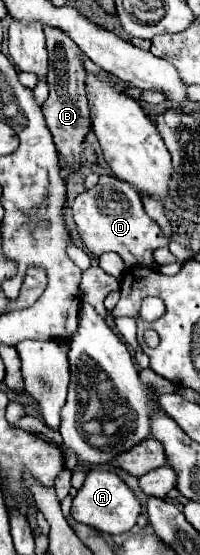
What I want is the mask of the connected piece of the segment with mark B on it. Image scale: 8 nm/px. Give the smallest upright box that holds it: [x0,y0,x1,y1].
[43,26,91,172]

